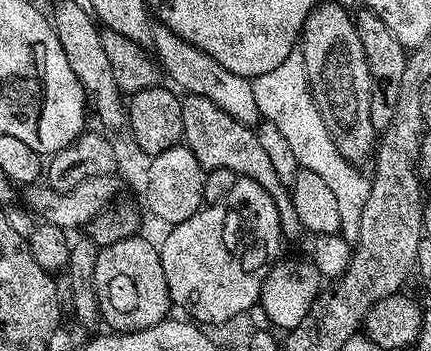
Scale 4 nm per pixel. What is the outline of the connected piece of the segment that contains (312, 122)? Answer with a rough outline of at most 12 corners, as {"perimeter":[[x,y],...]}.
{"perimeter":[[303,53],[251,80],[260,118],[319,173],[356,240],[368,174],[339,153]]}

